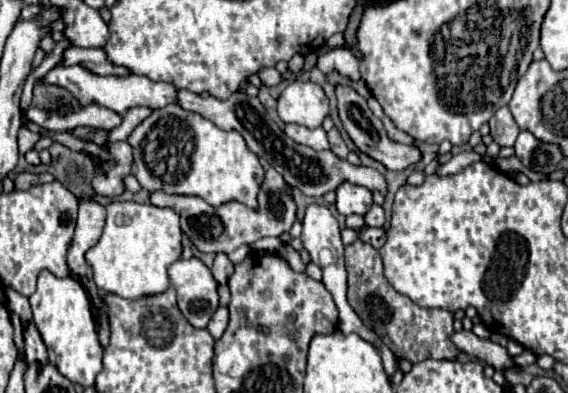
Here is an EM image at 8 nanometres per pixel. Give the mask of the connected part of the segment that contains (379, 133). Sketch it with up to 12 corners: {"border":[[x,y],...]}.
{"border":[[336,87],[338,115],[354,145],[386,169],[420,161],[388,137],[352,87]]}

